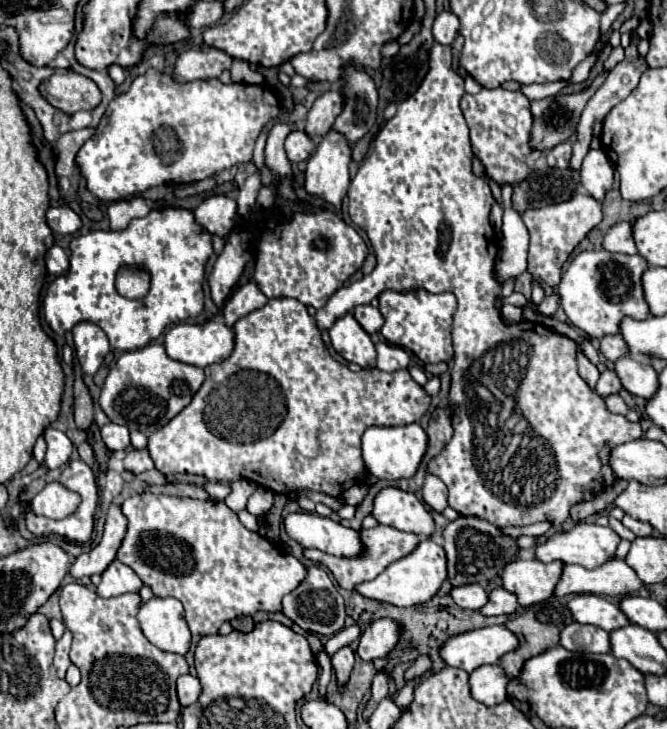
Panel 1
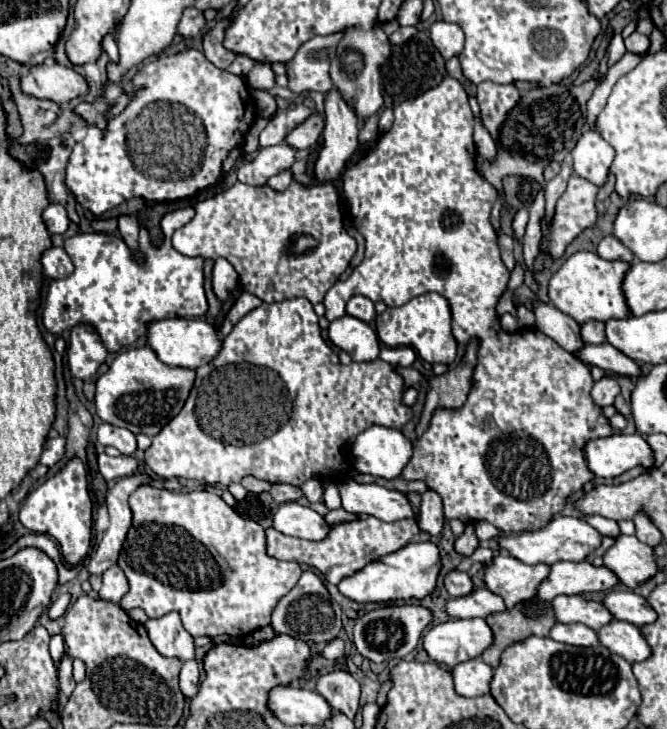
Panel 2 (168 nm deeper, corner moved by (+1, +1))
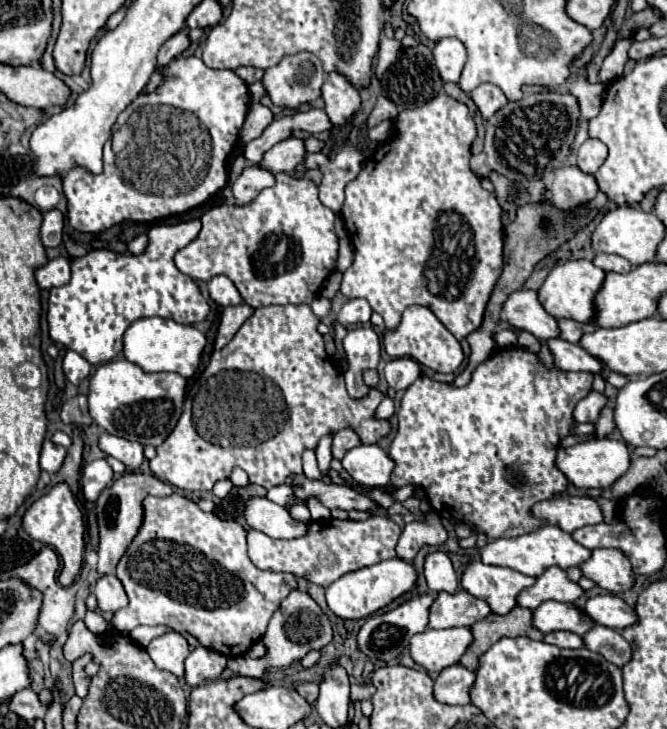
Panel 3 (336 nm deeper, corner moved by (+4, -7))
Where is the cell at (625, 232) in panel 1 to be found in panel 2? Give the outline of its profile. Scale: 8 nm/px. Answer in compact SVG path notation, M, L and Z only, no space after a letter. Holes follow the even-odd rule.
M605 236L599 242L597 254L605 260L623 260L627 264L633 264L633 260L635 260L635 254L629 248L625 248L615 236Z

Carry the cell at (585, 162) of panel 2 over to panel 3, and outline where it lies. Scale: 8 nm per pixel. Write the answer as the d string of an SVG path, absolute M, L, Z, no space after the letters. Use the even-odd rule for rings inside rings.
M588 138L578 150L578 168L584 174L596 174L608 156L606 146L600 140Z

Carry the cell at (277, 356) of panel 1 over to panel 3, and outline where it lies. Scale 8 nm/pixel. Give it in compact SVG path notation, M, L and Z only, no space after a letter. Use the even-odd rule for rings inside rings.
M304 304L256 308L232 342L222 350L214 350L206 370L190 388L176 428L156 448L156 456L150 460L154 476L184 490L210 492L216 482L228 480L238 466L248 474L252 484L270 490L280 484L292 484L292 478L302 474L304 450L316 450L320 438L326 434L350 428L360 436L362 444L376 442L374 434L380 434L380 438L388 436L392 430L390 422L376 418L376 408L384 400L384 394L370 388L366 396L350 398L342 372L334 370L324 350L322 334L316 330L318 322L312 308Z

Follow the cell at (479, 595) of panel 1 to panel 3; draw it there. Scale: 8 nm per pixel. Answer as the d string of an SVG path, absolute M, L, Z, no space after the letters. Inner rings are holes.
M434 552L426 556L424 564L424 574L428 580L428 588L432 592L448 592L456 594L458 592L458 576L452 568L450 558L444 552Z

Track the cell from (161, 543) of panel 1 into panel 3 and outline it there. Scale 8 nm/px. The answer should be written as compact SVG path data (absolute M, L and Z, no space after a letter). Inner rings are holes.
M178 494L168 498L146 496L142 506L144 522L116 566L116 576L122 582L130 604L116 610L110 624L120 632L130 632L138 624L168 626L174 632L188 632L196 636L202 646L218 650L224 656L246 654L250 646L264 636L266 626L280 602L296 588L296 576L256 568L248 558L248 532L244 526L234 520L220 520L216 514L200 510L190 498Z

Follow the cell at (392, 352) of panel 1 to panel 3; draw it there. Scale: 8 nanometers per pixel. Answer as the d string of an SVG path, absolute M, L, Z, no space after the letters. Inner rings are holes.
M412 358L388 360L384 366L384 376L388 386L392 386L394 390L404 390L420 376L420 364Z

